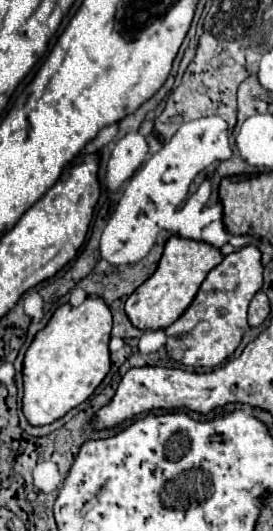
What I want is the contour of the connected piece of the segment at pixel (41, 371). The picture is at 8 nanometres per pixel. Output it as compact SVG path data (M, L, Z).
M87 297L81 305L55 309L47 325L35 335L23 359L23 415L29 425L49 425L83 403L111 369L109 335L111 313L101 297Z

